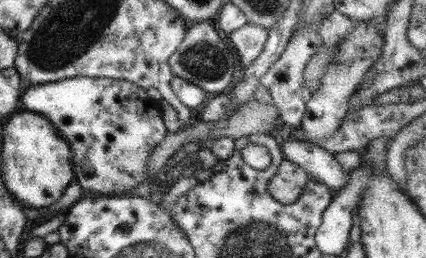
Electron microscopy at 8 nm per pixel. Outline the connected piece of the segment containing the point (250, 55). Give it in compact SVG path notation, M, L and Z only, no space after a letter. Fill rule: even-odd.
M246 22L241 28L228 34L229 42L235 48L243 66L250 65L261 53L265 40L267 40L266 28Z

